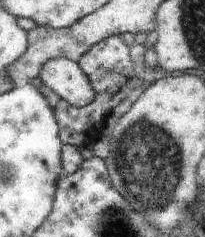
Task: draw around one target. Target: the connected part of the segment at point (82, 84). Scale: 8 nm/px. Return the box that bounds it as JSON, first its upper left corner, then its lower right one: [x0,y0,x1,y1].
[39,57,96,107]

